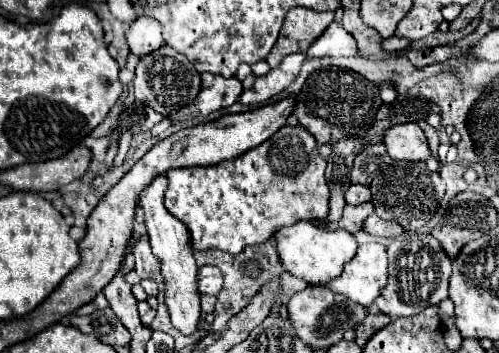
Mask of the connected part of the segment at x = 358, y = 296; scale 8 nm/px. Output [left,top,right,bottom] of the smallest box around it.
[325,244,387,306]

